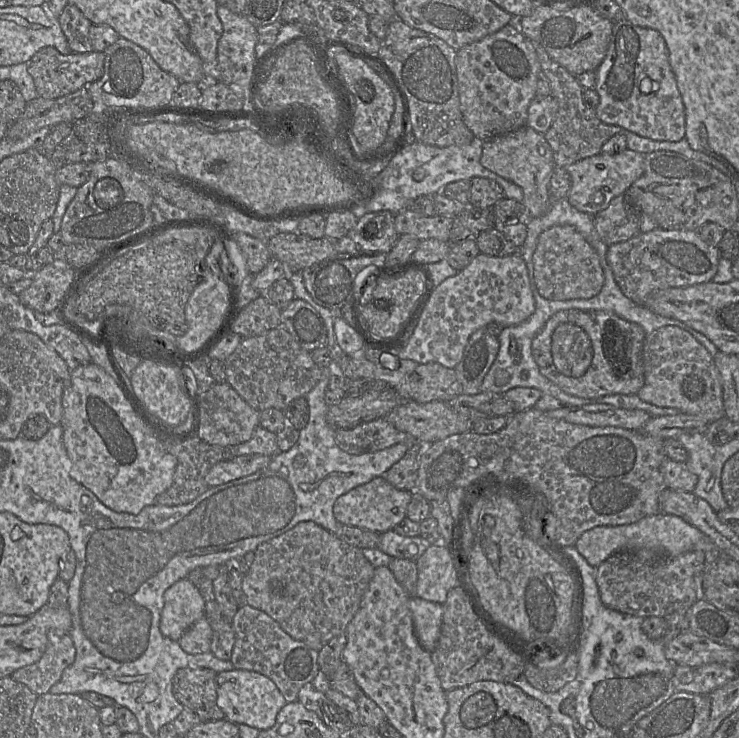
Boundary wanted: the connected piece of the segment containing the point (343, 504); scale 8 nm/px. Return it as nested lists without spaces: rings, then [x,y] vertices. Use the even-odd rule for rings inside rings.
[[[378,476],[339,496],[334,502],[333,514],[335,519],[343,525],[384,533],[393,530],[406,517],[411,496],[412,492],[397,489],[384,476]]]

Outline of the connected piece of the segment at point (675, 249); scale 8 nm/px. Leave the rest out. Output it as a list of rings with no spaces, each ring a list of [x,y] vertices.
[[[657,228],[612,244],[607,250],[607,261],[617,284],[638,305],[644,305],[647,297],[657,291],[711,281],[720,258],[718,247],[704,241],[696,230]]]

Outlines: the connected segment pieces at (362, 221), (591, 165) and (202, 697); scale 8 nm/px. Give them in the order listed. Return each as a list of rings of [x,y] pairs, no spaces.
[[[389,211],[359,212],[357,224],[344,237],[333,241],[338,257],[364,254],[389,253],[396,244],[399,234],[395,229],[395,215]]]
[[[629,148],[617,154],[600,152],[578,160],[566,168],[571,177],[567,200],[577,210],[595,215],[605,209],[613,198],[625,194],[643,173],[644,155]]]
[[[180,668],[173,680],[175,698],[198,715],[201,722],[225,719],[217,704],[217,673],[209,668]]]

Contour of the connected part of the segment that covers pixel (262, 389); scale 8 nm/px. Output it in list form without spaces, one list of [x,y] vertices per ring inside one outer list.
[[[279,326],[266,333],[245,337],[235,351],[224,360],[226,382],[254,409],[263,411],[276,408],[284,411],[295,399],[305,397],[324,375],[324,369],[312,359],[311,352],[303,349],[292,335]]]

